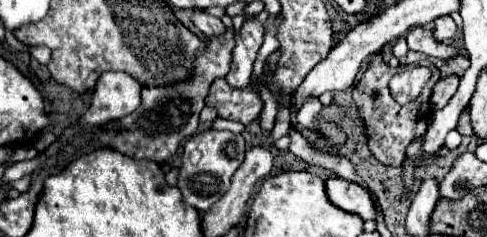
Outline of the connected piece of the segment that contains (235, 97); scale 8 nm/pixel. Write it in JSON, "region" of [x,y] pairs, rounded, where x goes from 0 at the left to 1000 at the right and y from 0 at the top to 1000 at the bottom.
{"region":[[[446,329],[433,354],[421,447],[441,456],[450,498],[487,506],[495,523],[511,523],[515,506],[524,506],[540,456],[532,405],[515,371],[478,380],[458,329]]]}

